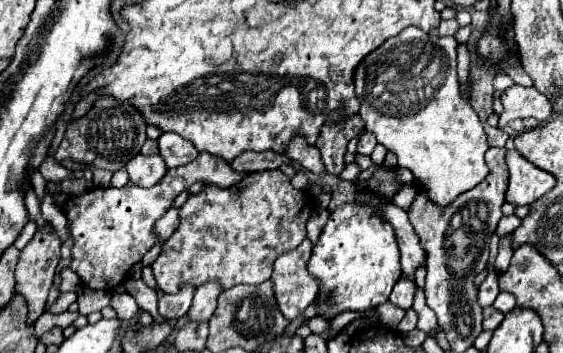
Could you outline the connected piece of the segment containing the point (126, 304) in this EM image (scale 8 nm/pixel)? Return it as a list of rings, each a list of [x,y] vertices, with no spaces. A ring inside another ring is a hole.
[[[114,292],[111,298],[110,306],[116,311],[119,319],[126,321],[134,318],[139,311],[139,307],[135,299],[126,292]]]

